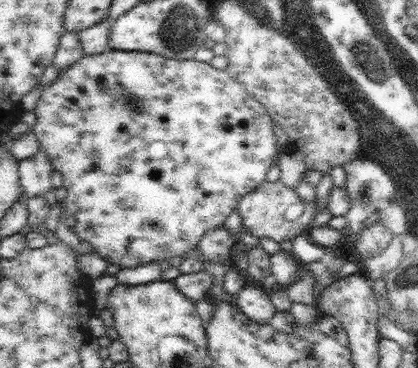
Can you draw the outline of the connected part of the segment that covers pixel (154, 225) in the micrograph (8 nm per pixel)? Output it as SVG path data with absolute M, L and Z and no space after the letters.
M112 49L99 55L86 53L81 61L73 64L73 66L69 68L65 68L63 72L59 73L59 76L54 83L50 87L44 89L42 96L38 101L38 107L34 110L38 120L34 127L34 132L37 134L39 140L41 140L41 149L49 152L49 155L53 158L53 164L55 164L56 169L63 175L63 186L68 192L68 197L64 200L65 209L67 209L68 214L73 215L77 219L77 224L73 228L74 231L77 232L81 241L89 242L93 245L93 252L99 252L99 254L103 254L103 258L109 259L109 262L121 264L121 266L125 268L139 267L153 261L169 261L170 259L173 259L173 257L177 257L177 255L185 256L188 255L188 253L193 253L197 248L201 248L201 243L205 238L205 235L208 235L209 231L214 231L219 228L219 226L223 225L225 221L229 219L229 215L231 215L235 209L240 207L242 199L247 194L257 190L259 186L262 186L267 181L271 167L277 164L279 155L281 155L281 151L284 149L279 145L279 137L277 137L275 127L273 127L273 121L275 119L273 119L272 112L268 110L268 107L261 103L255 95L252 95L252 93L248 91L248 88L245 87L245 85L242 85L228 69L217 69L217 67L211 65L210 62L197 61L197 59L182 60L151 52L117 49Z

